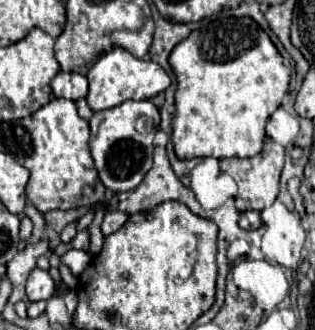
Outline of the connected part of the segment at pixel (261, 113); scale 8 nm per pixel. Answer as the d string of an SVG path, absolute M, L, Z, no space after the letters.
M220 17L192 31L170 53L178 81L172 143L180 159L254 157L264 143L264 125L290 85L290 71L270 37L248 17Z

